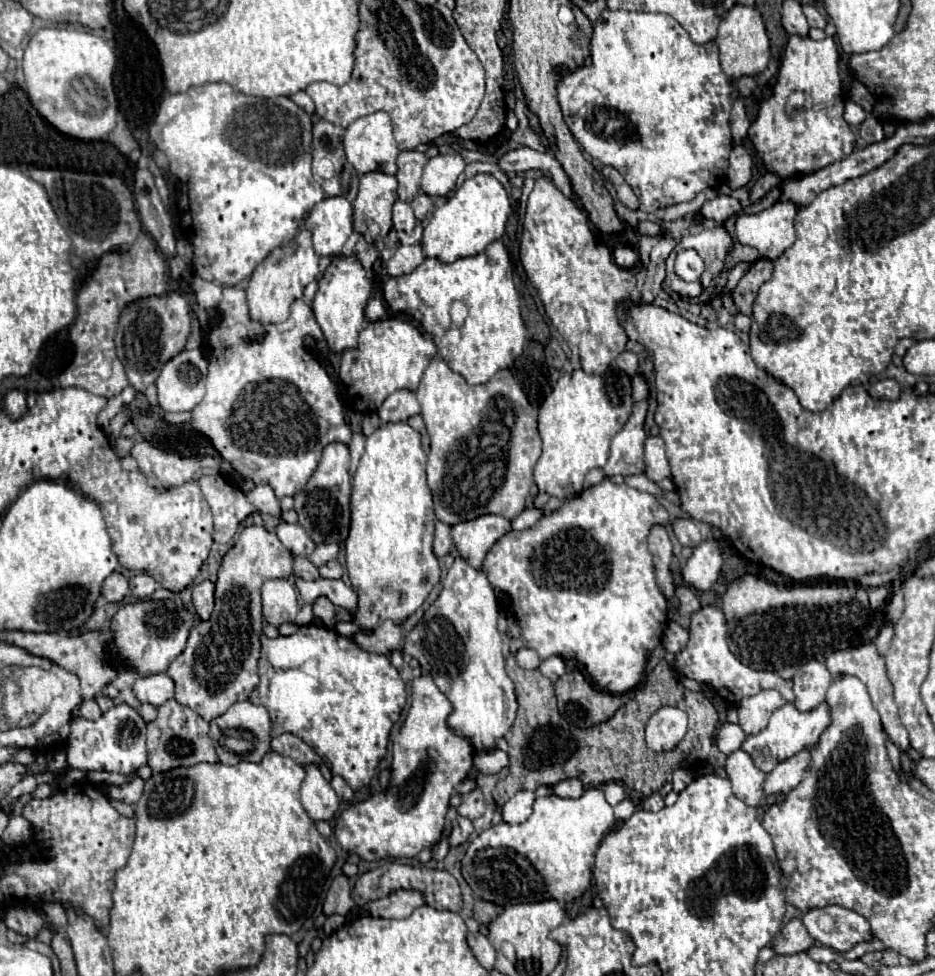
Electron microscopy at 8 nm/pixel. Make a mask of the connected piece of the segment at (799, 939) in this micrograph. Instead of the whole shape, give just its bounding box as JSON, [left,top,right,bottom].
[772,918,814,954]

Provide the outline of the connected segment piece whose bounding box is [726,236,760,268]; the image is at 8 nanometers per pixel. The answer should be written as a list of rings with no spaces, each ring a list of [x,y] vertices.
[[[734,236],[734,250],[726,258],[726,268],[734,268],[734,264],[738,264],[738,262],[756,262],[758,258],[760,258],[758,250],[742,246]]]

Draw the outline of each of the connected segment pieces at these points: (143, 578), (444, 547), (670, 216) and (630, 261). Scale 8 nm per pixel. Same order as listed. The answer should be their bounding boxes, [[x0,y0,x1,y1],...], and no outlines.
[[130,574,156,600],[433,522,452,556],[662,192,706,220],[612,246,638,268]]

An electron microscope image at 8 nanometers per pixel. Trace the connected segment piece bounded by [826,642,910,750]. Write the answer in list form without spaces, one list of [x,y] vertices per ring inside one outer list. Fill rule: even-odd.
[[[870,642],[870,644],[858,646],[858,648],[854,648],[854,650],[840,650],[840,652],[834,652],[834,654],[826,660],[826,668],[828,668],[832,674],[858,676],[858,678],[866,684],[866,688],[868,688],[868,692],[870,692],[870,698],[872,698],[872,704],[874,704],[874,708],[878,710],[878,714],[880,714],[880,718],[882,718],[882,726],[884,726],[886,734],[890,736],[890,740],[892,740],[900,750],[908,750],[908,746],[910,746],[908,732],[906,732],[906,728],[904,728],[902,722],[900,722],[898,708],[896,708],[894,696],[892,696],[894,688],[892,688],[892,684],[890,684],[890,680],[888,680],[888,674],[886,674],[886,662],[884,662],[884,658],[878,654],[876,646]]]

